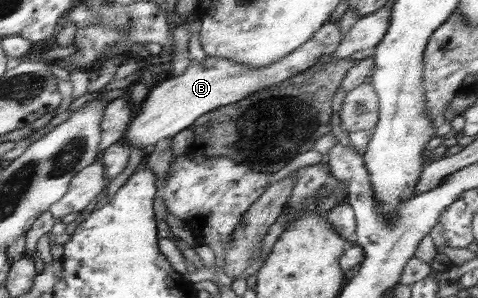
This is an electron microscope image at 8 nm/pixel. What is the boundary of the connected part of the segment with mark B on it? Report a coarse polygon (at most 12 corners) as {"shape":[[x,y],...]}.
{"shape":[[332,20],[285,59],[254,69],[192,61],[149,90],[123,137],[148,152],[196,118],[332,56]]}

